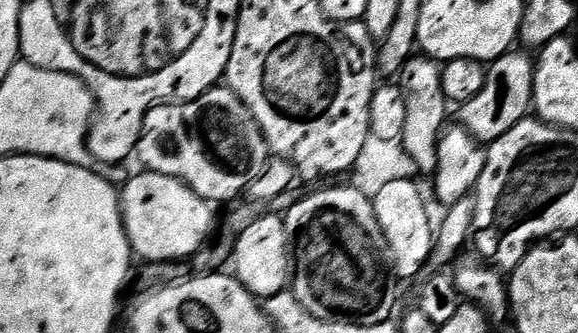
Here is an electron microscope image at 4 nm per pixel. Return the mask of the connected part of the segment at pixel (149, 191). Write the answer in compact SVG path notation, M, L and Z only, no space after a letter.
M142 172L135 174L127 182L127 187L121 190L121 209L123 224L127 227L127 239L131 242L132 251L144 258L144 263L155 262L178 263L178 258L189 260L212 237L217 226L217 210L212 203L207 202L197 192L193 192L185 183L178 182L164 174Z

